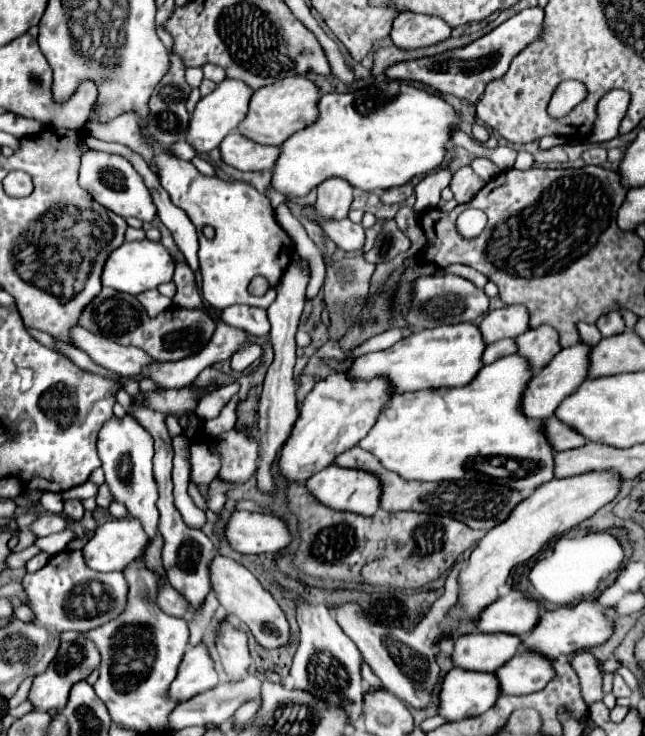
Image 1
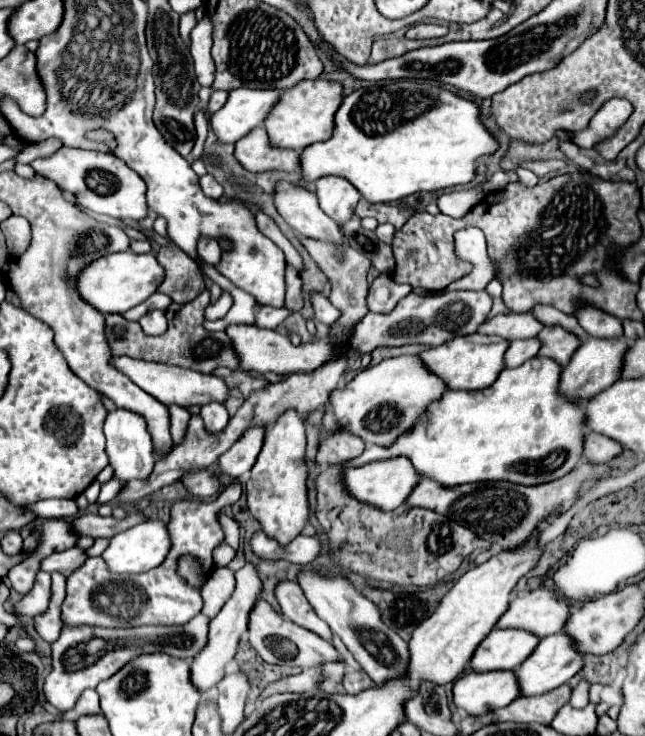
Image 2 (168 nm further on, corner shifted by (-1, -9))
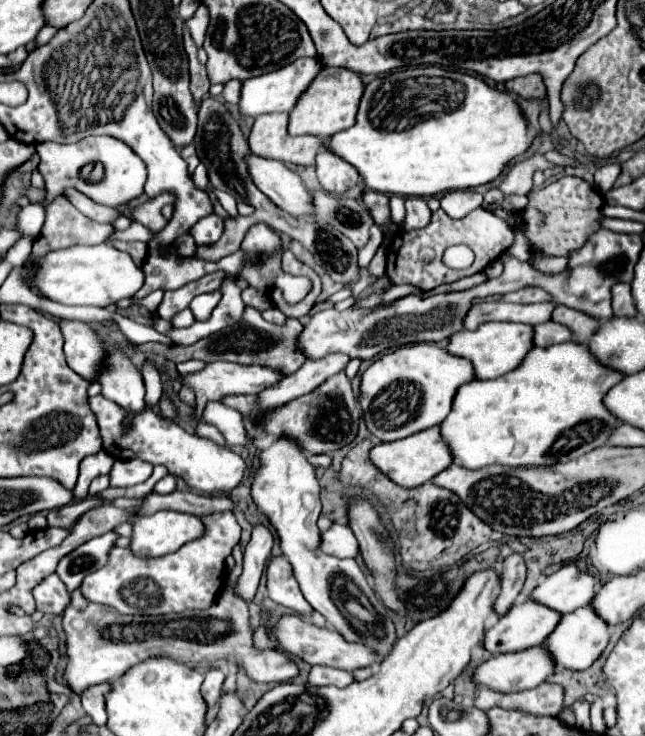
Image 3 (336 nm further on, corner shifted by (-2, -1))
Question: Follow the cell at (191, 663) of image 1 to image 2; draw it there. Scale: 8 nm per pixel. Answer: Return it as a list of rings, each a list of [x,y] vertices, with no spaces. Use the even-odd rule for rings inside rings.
[[[245,562],[245,566],[241,570],[235,572],[237,578],[237,586],[235,592],[231,594],[231,598],[225,602],[225,606],[221,608],[221,612],[211,620],[209,624],[209,644],[203,648],[203,652],[191,662],[191,680],[193,684],[201,690],[201,692],[209,692],[211,688],[215,688],[215,684],[223,678],[223,666],[227,660],[231,660],[237,652],[237,644],[243,632],[247,632],[247,624],[249,624],[249,614],[253,610],[253,606],[257,604],[259,596],[261,596],[261,580],[257,576],[257,570],[251,562]]]

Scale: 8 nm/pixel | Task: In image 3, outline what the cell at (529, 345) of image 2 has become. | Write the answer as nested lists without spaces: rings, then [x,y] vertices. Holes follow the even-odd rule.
[[[548,320],[544,324],[534,326],[534,338],[532,338],[534,346],[550,346],[550,344],[560,344],[568,340],[570,340],[570,330],[566,330],[562,324]]]

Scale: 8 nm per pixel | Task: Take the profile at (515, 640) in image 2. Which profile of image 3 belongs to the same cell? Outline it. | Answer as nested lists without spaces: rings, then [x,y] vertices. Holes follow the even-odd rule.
[[[524,600],[524,602],[516,602],[504,616],[500,616],[500,620],[494,624],[494,628],[490,628],[484,636],[484,648],[490,654],[508,654],[508,652],[520,652],[520,650],[528,650],[534,646],[540,646],[548,634],[554,630],[554,626],[558,624],[560,614],[554,614],[554,610]]]

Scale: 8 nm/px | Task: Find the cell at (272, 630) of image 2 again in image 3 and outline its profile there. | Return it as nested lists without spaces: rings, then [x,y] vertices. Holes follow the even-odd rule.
[[[284,614],[270,630],[272,638],[278,642],[278,648],[288,654],[288,656],[296,656],[302,658],[308,664],[326,664],[332,668],[340,668],[340,670],[356,670],[356,668],[364,668],[370,666],[372,662],[378,662],[378,656],[362,644],[352,644],[346,642],[336,630],[330,628],[318,628],[308,620],[302,620],[296,614]]]

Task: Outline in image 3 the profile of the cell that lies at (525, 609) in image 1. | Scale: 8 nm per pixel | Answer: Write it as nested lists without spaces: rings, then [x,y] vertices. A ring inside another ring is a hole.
[[[566,564],[536,586],[528,598],[558,614],[570,614],[590,602],[596,584],[598,580],[592,574],[578,570],[574,564]]]

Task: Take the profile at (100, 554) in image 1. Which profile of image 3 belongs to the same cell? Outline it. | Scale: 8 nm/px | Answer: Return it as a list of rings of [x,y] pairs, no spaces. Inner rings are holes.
[[[160,510],[158,514],[134,520],[128,548],[138,558],[160,558],[202,536],[202,530],[204,526],[194,514]]]

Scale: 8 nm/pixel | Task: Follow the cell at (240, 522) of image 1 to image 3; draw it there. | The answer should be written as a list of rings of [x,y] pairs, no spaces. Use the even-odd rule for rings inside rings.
[[[332,524],[330,530],[320,536],[320,550],[336,558],[354,558],[358,552],[358,542],[348,526]]]

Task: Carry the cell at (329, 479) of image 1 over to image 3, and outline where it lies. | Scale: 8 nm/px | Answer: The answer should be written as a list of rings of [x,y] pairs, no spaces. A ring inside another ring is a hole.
[[[432,426],[430,430],[422,430],[418,434],[412,434],[410,438],[374,446],[370,450],[370,462],[400,488],[416,488],[434,478],[434,474],[442,472],[446,466],[450,466],[452,458],[446,450],[446,442],[442,442],[442,436],[438,434],[438,426]]]

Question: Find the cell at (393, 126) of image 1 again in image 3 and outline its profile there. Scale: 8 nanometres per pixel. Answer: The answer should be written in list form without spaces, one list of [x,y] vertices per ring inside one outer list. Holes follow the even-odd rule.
[[[422,66],[398,70],[368,82],[358,104],[356,124],[330,136],[322,146],[350,162],[368,190],[390,190],[382,194],[398,196],[436,196],[448,190],[464,190],[492,182],[512,158],[530,146],[530,140],[522,112],[508,92],[490,88],[482,78],[466,72]]]

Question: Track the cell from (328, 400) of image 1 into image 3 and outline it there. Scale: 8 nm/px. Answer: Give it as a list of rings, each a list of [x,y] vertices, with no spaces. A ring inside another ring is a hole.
[[[410,344],[384,354],[364,370],[358,404],[364,410],[364,422],[372,436],[376,436],[382,442],[402,440],[406,436],[412,436],[416,432],[440,424],[450,414],[452,398],[456,390],[470,380],[474,380],[474,370],[470,370],[470,362],[462,358],[454,358],[452,354],[448,354],[444,348],[438,348],[436,344]]]

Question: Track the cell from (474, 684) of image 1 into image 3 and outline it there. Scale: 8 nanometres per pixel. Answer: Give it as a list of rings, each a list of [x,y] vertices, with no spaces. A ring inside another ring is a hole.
[[[534,646],[530,650],[522,650],[522,652],[512,652],[512,654],[498,654],[492,656],[490,660],[482,662],[476,670],[474,670],[474,684],[480,688],[490,688],[490,690],[498,690],[502,694],[510,694],[510,692],[520,692],[520,690],[530,690],[538,684],[542,684],[546,678],[550,678],[550,674],[554,672],[554,662],[550,658],[550,654],[546,654],[544,646]]]

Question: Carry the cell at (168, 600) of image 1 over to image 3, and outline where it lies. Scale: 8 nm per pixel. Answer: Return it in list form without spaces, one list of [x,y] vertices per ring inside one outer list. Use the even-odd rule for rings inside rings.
[[[212,512],[206,516],[200,516],[204,524],[204,536],[186,542],[180,550],[174,554],[162,556],[162,558],[134,558],[130,550],[126,548],[114,548],[108,554],[108,564],[100,570],[88,574],[80,586],[82,596],[90,602],[104,604],[120,614],[170,614],[170,612],[184,612],[184,610],[204,610],[206,606],[212,606],[212,602],[218,598],[218,594],[224,590],[226,582],[226,564],[224,560],[230,556],[232,548],[240,540],[240,526],[236,522],[234,512]]]

